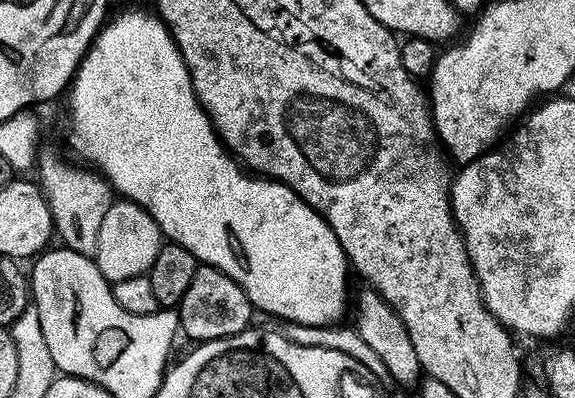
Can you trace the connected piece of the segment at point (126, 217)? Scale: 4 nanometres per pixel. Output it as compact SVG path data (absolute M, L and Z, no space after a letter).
M127 200L113 201L110 212L102 220L102 228L98 232L98 248L94 255L95 273L108 284L118 280L130 280L130 276L147 274L154 264L154 256L158 256L162 245L162 235L158 224L136 202Z

